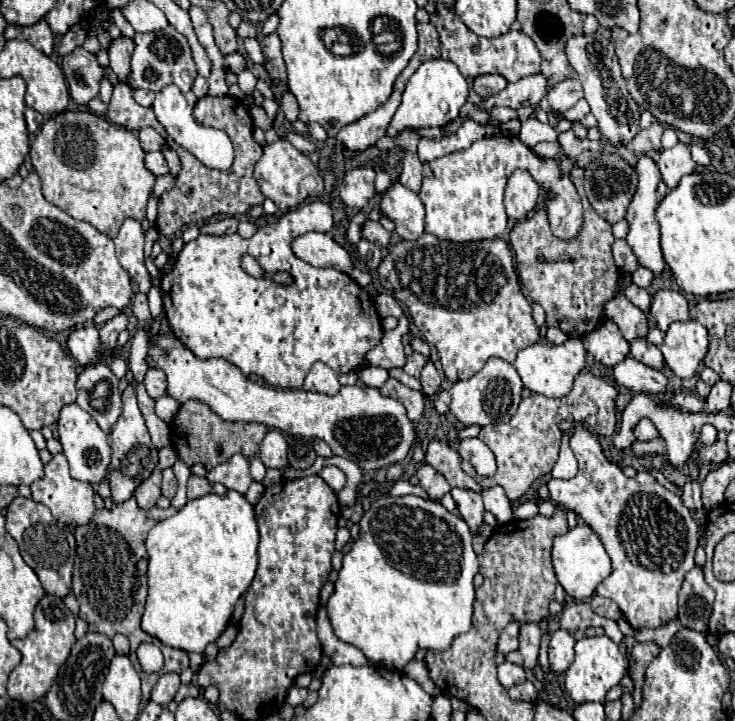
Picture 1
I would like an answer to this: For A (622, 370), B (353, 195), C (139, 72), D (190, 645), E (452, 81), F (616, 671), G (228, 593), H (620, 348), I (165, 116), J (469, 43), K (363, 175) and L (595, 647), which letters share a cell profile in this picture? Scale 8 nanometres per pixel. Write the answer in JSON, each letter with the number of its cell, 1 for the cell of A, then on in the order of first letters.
{"A":1,"B":2,"C":3,"D":4,"E":5,"F":6,"G":4,"H":7,"I":8,"J":9,"K":2,"L":6}

